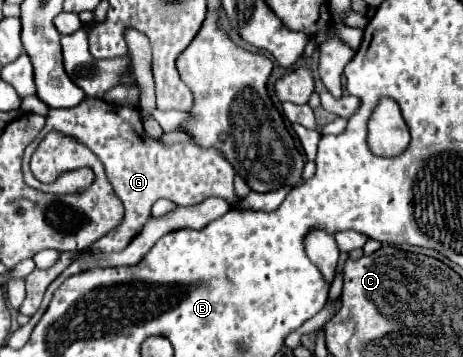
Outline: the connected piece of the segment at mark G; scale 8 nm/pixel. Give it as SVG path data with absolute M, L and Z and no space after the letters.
M86 98L80 106L74 108L52 108L50 114L46 116L46 126L38 134L38 138L24 150L24 160L22 160L22 172L24 180L30 188L42 190L42 192L52 192L52 194L72 194L72 192L82 192L88 188L92 182L92 174L62 174L54 184L40 184L30 172L30 156L40 144L40 140L48 132L62 132L66 136L74 136L80 144L88 146L104 164L104 172L112 188L116 190L116 196L122 200L126 206L126 216L122 224L112 230L112 234L100 238L98 242L92 244L92 252L120 252L124 250L132 238L144 228L144 224L150 218L150 208L158 198L170 198L176 204L190 206L198 204L202 200L210 197L220 197L230 205L238 202L238 196L234 192L234 170L230 176L230 164L224 160L222 154L204 148L198 148L194 144L175 143L172 146L164 146L160 140L154 140L147 135L143 123L140 122L140 111L130 106L114 106L102 100Z

